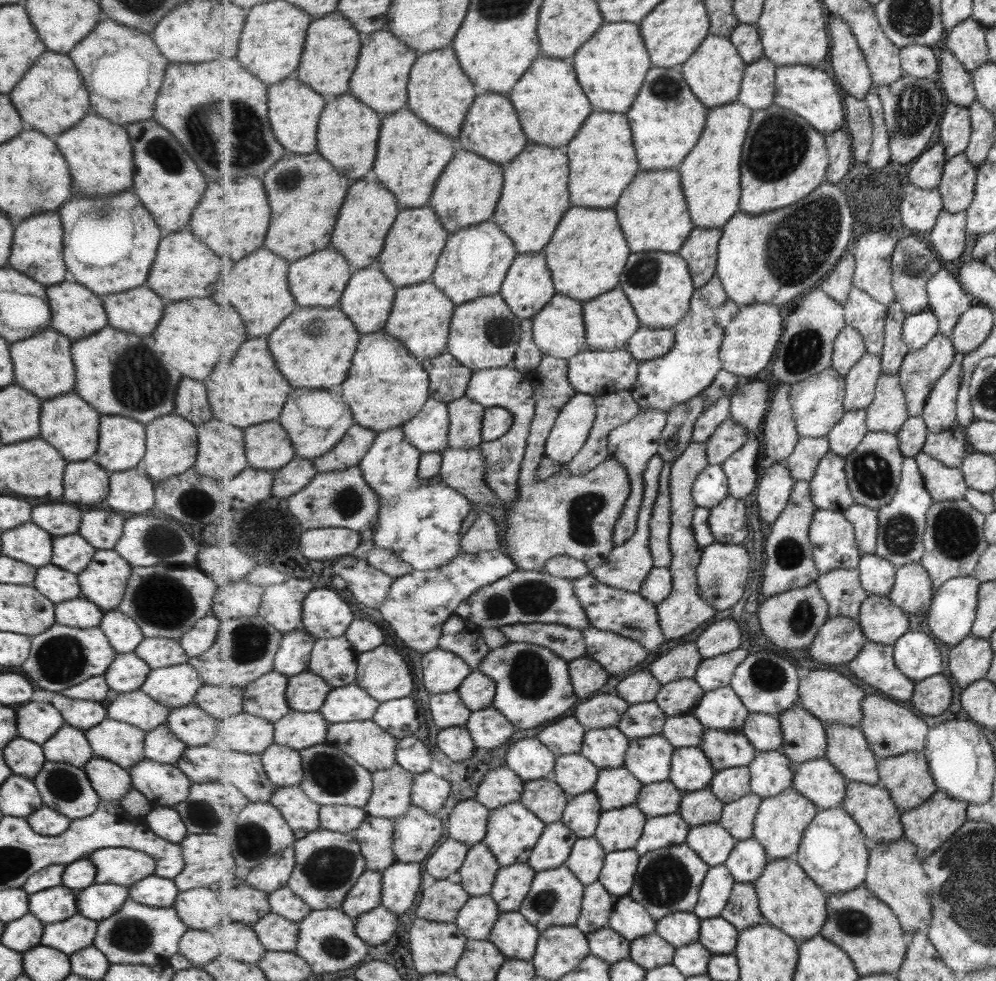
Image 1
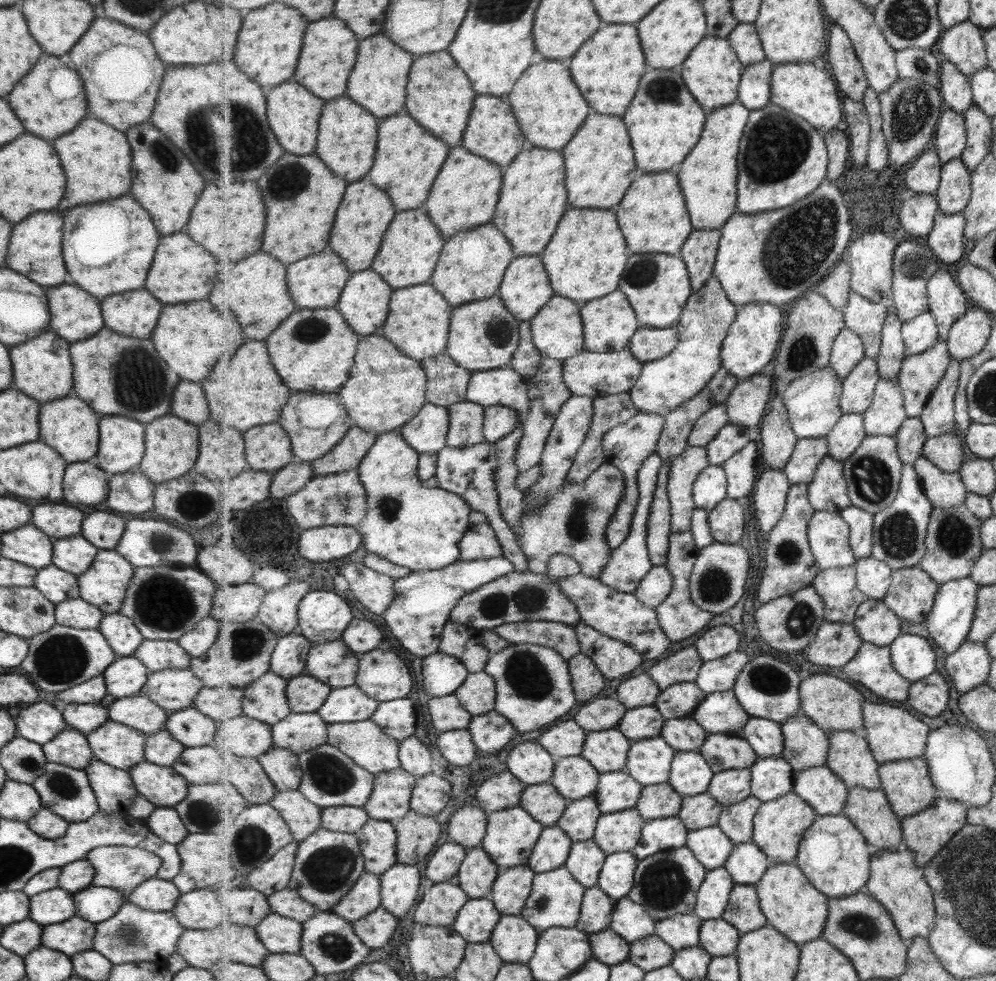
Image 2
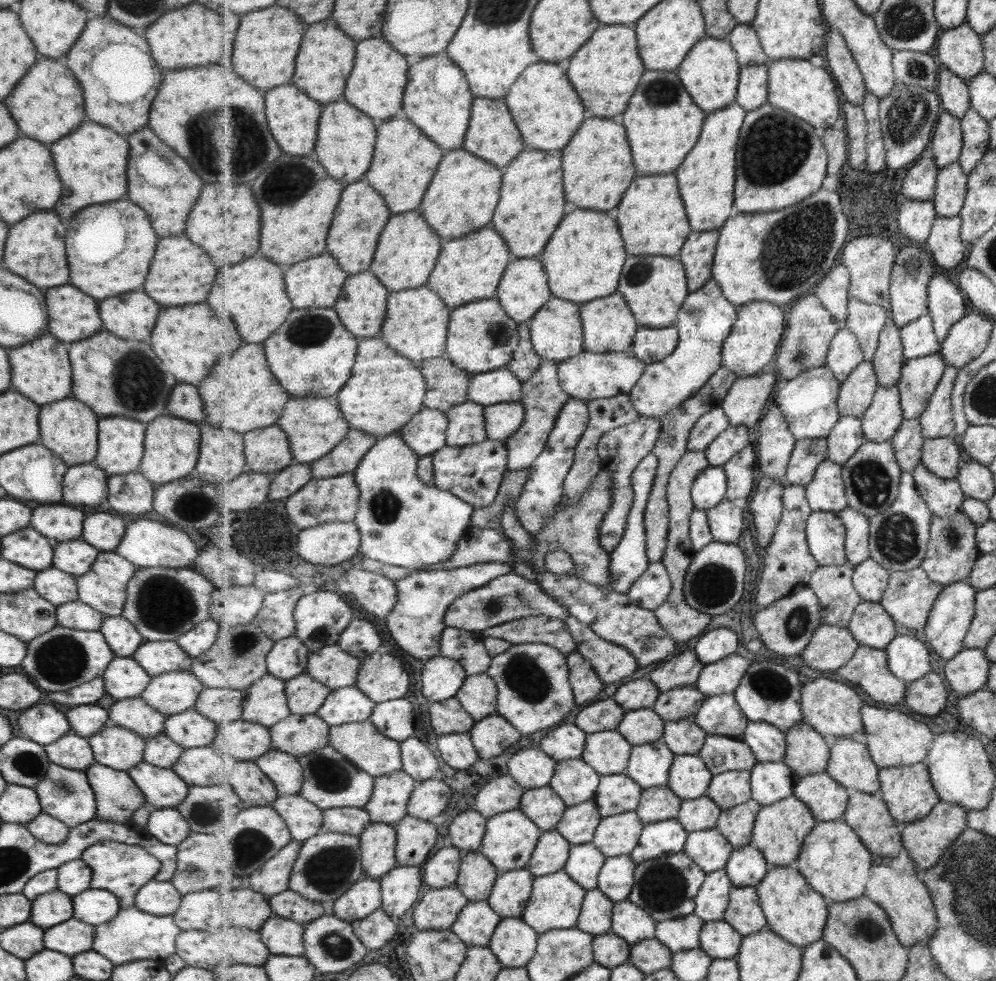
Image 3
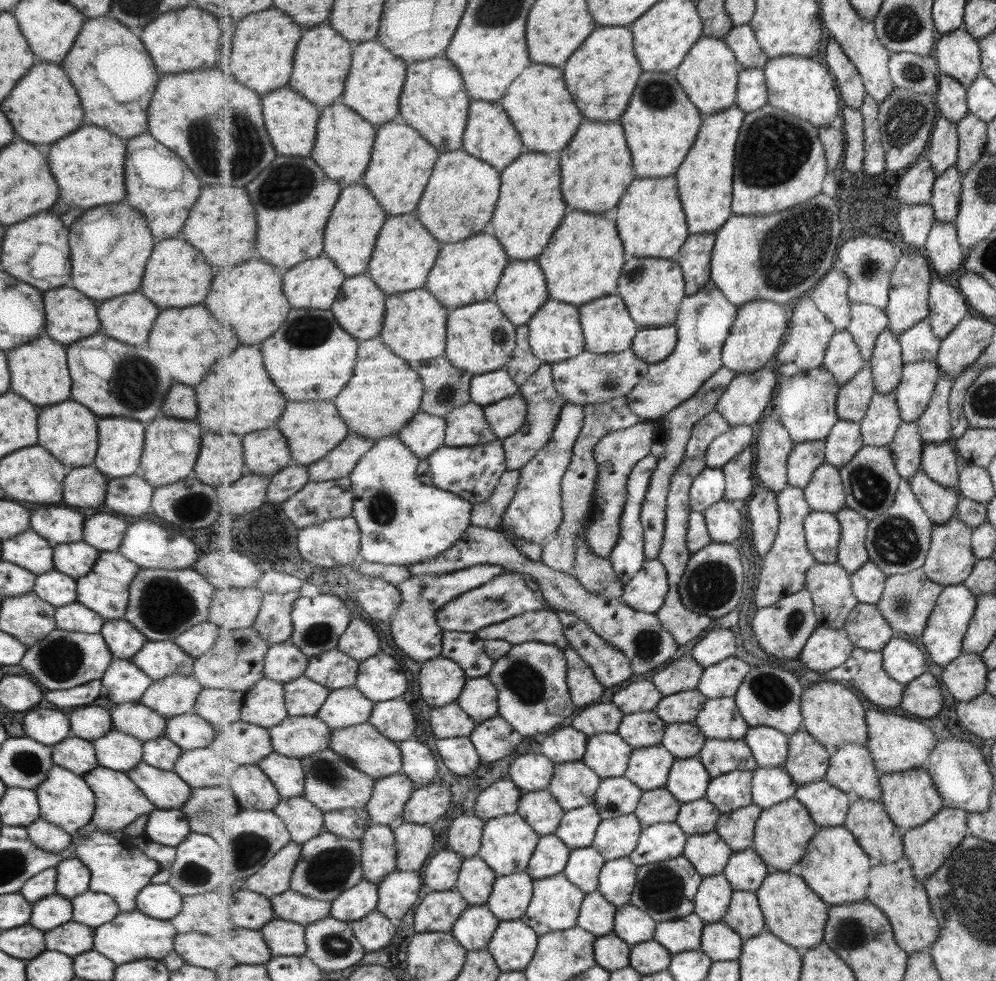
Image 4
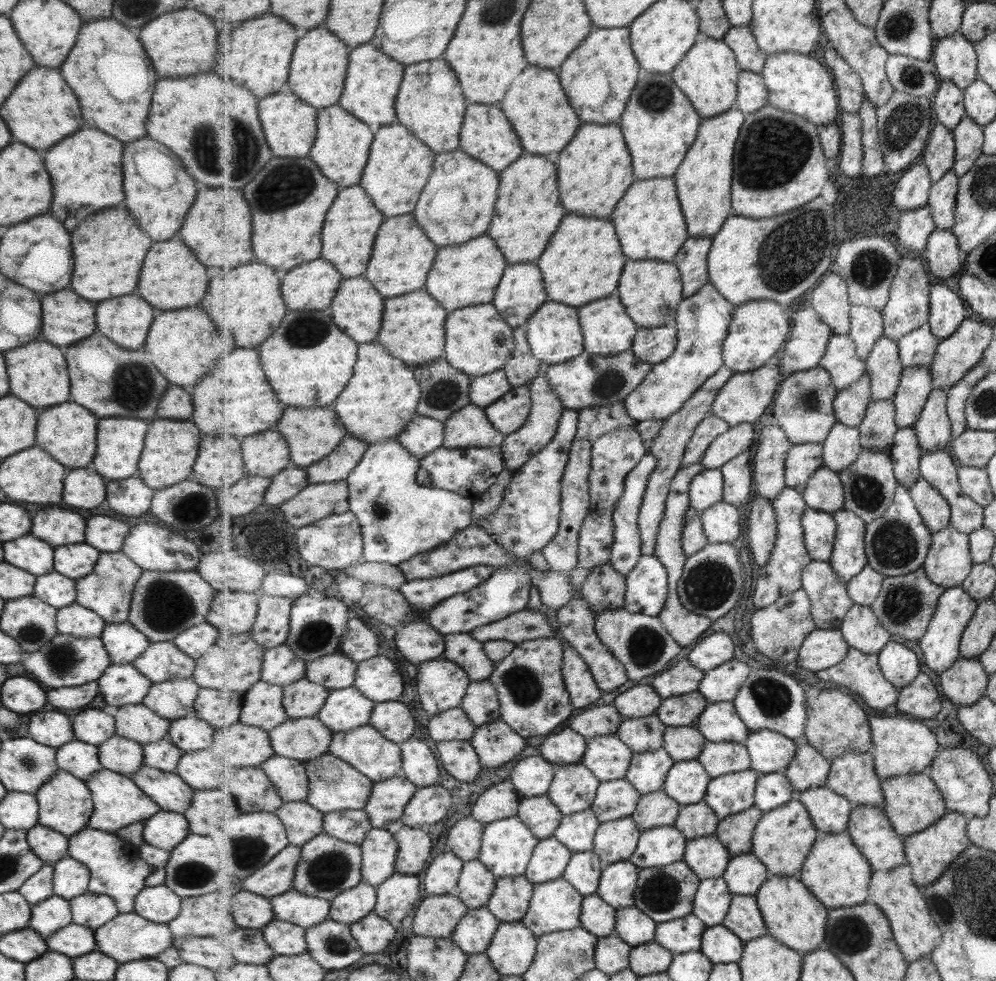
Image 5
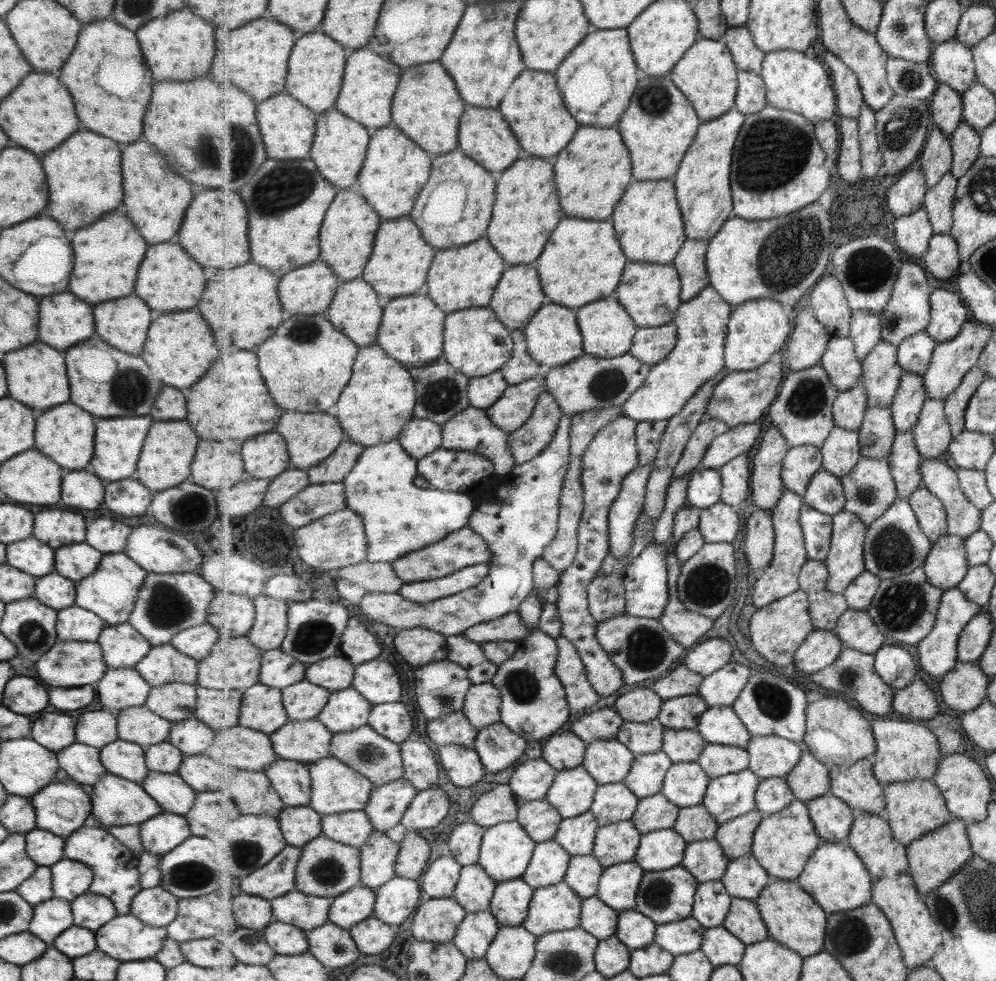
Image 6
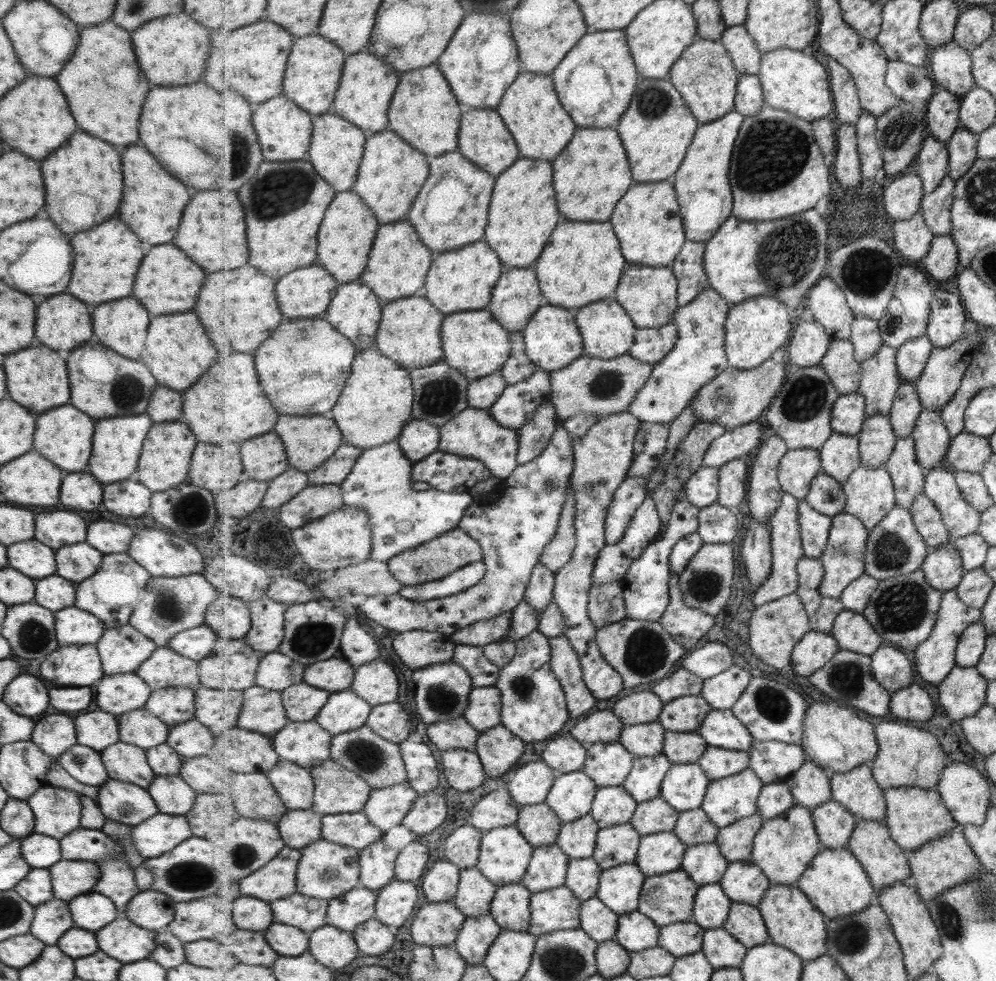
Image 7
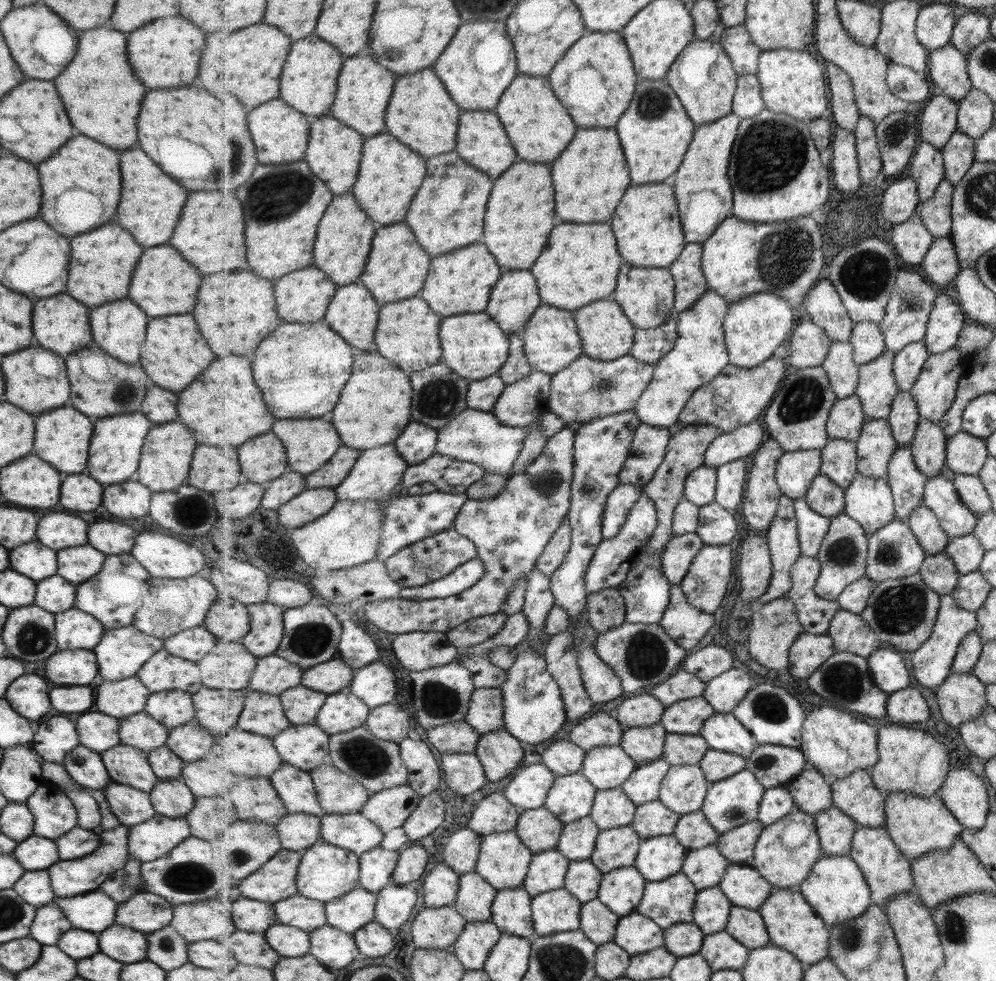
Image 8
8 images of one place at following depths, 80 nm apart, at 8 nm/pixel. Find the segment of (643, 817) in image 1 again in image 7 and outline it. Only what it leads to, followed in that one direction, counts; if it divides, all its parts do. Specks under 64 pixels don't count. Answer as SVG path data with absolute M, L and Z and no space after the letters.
M631 823L601 828L594 859L607 870L620 864L636 863L642 834Z

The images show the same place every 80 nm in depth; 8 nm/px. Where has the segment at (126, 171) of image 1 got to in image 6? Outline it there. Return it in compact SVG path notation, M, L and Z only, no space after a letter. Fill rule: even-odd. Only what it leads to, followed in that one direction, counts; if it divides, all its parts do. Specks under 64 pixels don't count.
M85 130L75 132L61 146L47 152L41 164L49 188L49 198L47 198L49 216L63 230L83 228L99 220L103 214L121 206L123 192L121 192L121 170L119 170L119 146L115 142L97 136L93 132ZM73 206L81 208L83 216L77 216L73 212Z

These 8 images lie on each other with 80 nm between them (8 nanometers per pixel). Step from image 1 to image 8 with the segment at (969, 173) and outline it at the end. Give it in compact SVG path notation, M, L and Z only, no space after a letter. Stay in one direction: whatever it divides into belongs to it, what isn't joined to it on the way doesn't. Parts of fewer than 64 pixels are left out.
M946 178L938 186L938 191L931 200L925 200L918 207L927 230L936 237L952 236L952 203L955 185Z

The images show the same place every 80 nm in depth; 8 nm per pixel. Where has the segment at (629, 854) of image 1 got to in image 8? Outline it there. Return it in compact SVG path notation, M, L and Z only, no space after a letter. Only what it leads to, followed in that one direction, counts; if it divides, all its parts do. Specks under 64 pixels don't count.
M635 866L618 868L604 874L598 899L622 918L642 903L647 881Z

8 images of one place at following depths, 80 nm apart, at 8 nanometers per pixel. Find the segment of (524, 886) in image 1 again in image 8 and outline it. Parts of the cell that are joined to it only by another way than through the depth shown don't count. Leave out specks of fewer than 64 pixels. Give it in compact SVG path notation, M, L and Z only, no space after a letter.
M523 887L499 890L492 907L492 921L503 933L523 938L536 937L533 899L534 896Z

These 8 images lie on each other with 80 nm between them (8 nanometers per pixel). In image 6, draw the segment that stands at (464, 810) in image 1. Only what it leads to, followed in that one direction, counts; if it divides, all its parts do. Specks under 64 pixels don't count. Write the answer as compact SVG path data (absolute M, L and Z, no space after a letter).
M475 821L459 824L447 841L451 855L463 866L477 864L485 832L486 828L479 826Z

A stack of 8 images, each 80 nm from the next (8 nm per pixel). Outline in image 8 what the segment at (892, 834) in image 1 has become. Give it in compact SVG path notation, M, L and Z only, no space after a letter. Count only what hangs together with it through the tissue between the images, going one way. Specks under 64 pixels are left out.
M858 826L850 857L855 860L859 868L862 868L863 874L870 885L875 905L885 908L894 896L915 889L912 872L913 862L899 850L898 845L895 844L885 826L880 828Z

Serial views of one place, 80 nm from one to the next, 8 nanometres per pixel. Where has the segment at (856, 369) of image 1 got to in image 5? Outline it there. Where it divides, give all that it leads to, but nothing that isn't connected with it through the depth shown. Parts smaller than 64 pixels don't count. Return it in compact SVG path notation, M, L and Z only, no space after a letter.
M865 373L849 388L838 392L838 398L834 402L838 422L858 427L866 419L866 412L872 401L871 377Z

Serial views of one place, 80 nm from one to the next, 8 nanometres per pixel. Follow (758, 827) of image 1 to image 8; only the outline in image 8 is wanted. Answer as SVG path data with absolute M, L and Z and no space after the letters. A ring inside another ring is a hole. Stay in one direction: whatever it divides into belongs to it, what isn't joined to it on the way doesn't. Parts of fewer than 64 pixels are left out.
M795 808L790 815L778 820L775 824L770 824L763 830L762 836L759 837L758 843L756 844L751 864L755 869L758 869L775 888L798 888L801 883L806 882L807 877L811 874L811 871L814 870L815 864L825 856L816 825L815 815ZM803 824L809 829L809 836L807 836L805 842L799 845L799 847L789 849L789 847L783 844L781 838L785 836L785 832L787 832L789 828L799 828L799 830L801 830Z

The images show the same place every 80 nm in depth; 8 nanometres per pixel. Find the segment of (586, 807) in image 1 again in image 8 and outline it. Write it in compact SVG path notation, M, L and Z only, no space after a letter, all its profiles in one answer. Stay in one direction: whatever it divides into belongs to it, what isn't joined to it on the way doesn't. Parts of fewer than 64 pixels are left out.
M591 815L564 826L558 849L570 860L590 860L602 832Z

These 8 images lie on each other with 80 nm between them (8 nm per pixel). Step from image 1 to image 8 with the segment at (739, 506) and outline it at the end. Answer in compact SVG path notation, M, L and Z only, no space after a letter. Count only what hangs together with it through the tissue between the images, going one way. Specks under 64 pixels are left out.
M718 502L700 507L699 524L696 533L705 545L730 545L737 536L738 516L723 508Z

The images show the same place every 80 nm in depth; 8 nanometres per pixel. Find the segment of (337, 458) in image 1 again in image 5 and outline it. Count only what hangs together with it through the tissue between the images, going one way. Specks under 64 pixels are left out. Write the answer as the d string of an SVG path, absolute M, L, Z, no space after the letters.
M349 433L329 456L305 468L310 482L319 484L345 480L358 467L370 446L367 441Z

